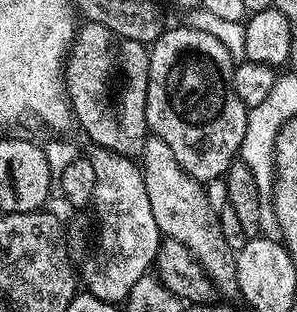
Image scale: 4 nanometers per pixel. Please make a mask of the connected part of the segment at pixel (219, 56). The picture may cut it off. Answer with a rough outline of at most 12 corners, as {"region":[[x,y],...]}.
{"region":[[224,42],[149,45],[146,126],[193,180],[225,177],[248,109]]}

